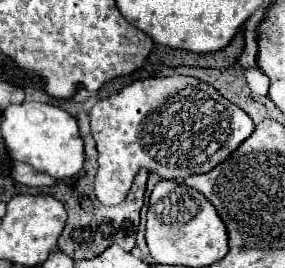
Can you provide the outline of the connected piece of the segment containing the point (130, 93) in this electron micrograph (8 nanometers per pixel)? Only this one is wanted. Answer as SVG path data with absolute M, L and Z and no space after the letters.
M190 76L136 80L114 96L96 102L88 114L98 150L98 174L94 178L94 188L98 200L106 206L116 206L124 200L140 168L146 168L148 172L154 172L164 180L182 180L192 174L204 174L218 166L254 130L254 122L244 110L228 102L210 84Z

